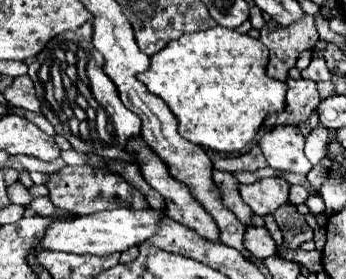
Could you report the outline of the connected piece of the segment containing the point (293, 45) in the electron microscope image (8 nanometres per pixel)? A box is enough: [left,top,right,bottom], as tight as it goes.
[261,16,317,80]

